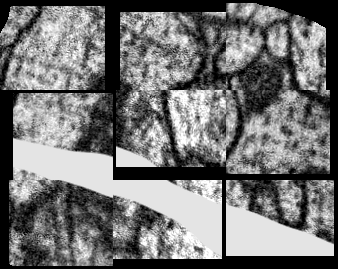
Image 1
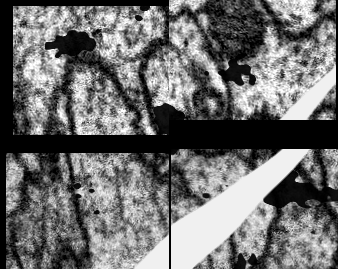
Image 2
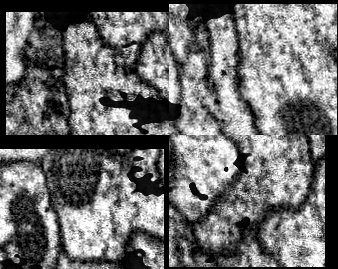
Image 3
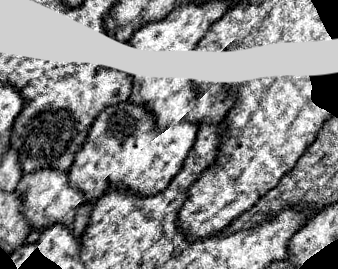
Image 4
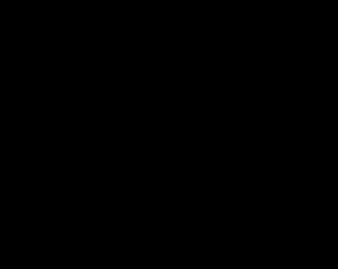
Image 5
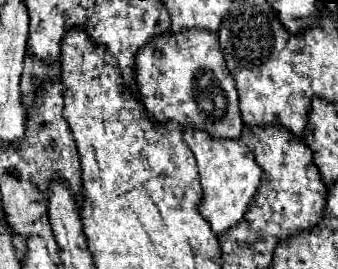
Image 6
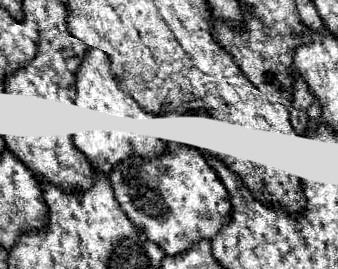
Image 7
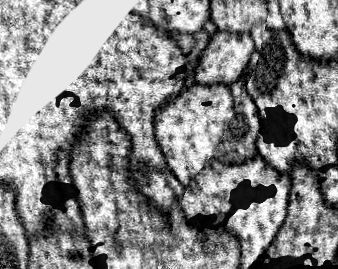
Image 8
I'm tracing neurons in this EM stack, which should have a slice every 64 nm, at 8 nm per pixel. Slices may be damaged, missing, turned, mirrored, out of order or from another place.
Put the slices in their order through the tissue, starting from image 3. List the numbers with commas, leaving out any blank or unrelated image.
3, 6, 7, 2, 4, 8, 1

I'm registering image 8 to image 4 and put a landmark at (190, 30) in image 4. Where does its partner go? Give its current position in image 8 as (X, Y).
(250, 217)

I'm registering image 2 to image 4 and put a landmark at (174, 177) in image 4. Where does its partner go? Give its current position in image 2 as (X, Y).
(148, 107)

